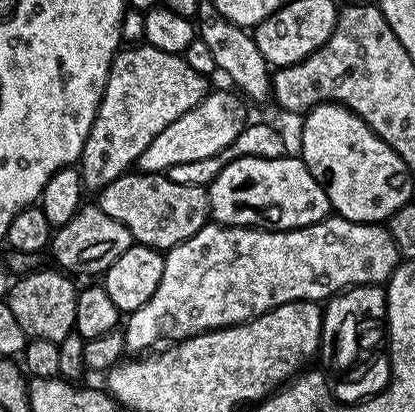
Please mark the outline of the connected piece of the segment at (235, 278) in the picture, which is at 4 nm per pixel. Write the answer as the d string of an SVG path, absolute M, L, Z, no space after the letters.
M330 215L324 221L305 229L242 229L232 225L210 223L196 235L179 243L165 253L163 279L155 287L155 295L134 313L128 314L124 324L125 347L130 354L141 355L152 345L186 341L212 329L226 329L228 325L242 325L252 317L263 315L288 301L324 302L335 293L354 285L381 285L388 282L399 264L399 254L384 224L364 225Z

